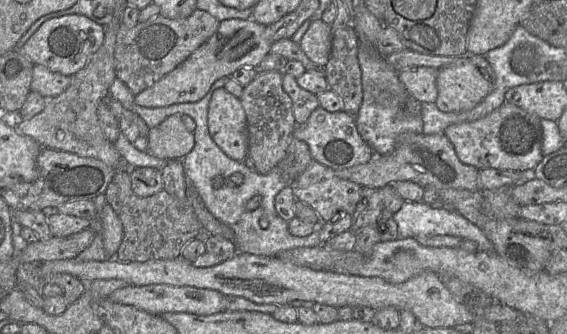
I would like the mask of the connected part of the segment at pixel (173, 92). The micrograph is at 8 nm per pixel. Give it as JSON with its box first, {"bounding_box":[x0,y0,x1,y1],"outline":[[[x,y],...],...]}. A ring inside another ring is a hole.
{"bounding_box":[134,18,273,108],"outline":[[[252,18],[222,20],[218,30],[186,60],[151,87],[135,95],[134,104],[156,108],[178,103],[197,102],[221,77],[231,76],[243,66],[257,68],[265,56],[270,54],[273,43],[266,38],[265,25]]]}

